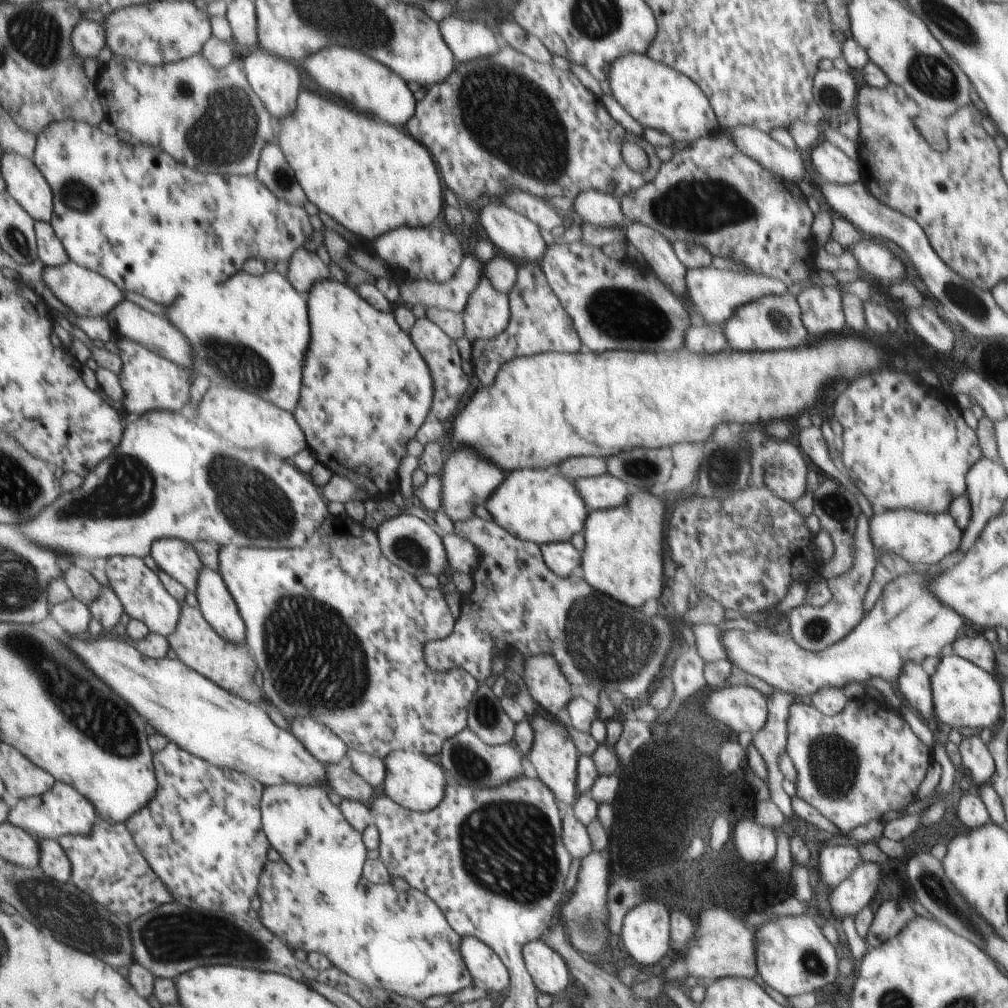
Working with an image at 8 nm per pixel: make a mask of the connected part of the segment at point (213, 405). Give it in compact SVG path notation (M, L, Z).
M209 388L199 406L198 414L205 418L205 424L211 424L217 434L241 448L259 449L285 460L309 448L307 437L292 412L242 388Z

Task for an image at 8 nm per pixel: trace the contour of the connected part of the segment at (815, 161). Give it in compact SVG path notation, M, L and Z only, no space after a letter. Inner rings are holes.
M820 140L809 150L809 158L814 172L832 183L853 184L862 178L859 163L825 140Z

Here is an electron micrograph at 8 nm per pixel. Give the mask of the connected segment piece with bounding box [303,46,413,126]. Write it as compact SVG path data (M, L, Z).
M331 46L323 48L315 54L309 55L303 62L307 74L325 90L341 96L351 108L366 115L377 116L389 124L404 126L413 114L413 98L407 90L405 81L395 76L392 69L376 61L365 53L345 46Z

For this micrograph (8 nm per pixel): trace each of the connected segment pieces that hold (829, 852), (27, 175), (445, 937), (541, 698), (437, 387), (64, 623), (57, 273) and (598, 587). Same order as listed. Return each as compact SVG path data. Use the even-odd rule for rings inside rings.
M849 845L823 847L818 852L816 865L819 880L825 886L832 888L839 886L852 874L853 868L863 861L857 851L855 847Z
M5 152L1 158L1 174L6 190L35 221L52 221L55 193L34 160L14 152Z
M269 861L260 876L258 888L260 908L258 919L285 944L302 957L315 952L324 953L335 967L353 977L353 980L399 996L412 998L418 1004L440 992L458 991L472 984L467 965L460 956L460 936L447 924L437 905L421 891L408 887L404 892L393 889L391 883L371 884L359 878L349 896L321 896L309 880L297 880L297 872L285 862Z
M547 653L526 657L521 676L529 696L550 716L572 699L571 685L554 660Z
M425 317L414 320L413 326L409 331L409 338L413 346L417 348L417 352L425 361L429 369L433 381L433 394L429 414L435 416L437 420L446 423L449 416L453 416L459 400L463 398L463 394L467 392L467 376L461 370L459 364L459 352L455 342L444 331L432 321L427 320Z
M75 597L52 607L50 614L69 636L87 636L94 619L90 606Z
M70 260L67 264L58 267L44 266L40 277L54 296L80 317L107 318L110 312L125 299L125 291L119 288L118 284L105 278L101 273L79 266L75 261Z
M649 488L630 492L629 496L616 507L590 511L584 523L584 547L578 574L599 593L613 597L627 607L639 608L649 598L661 594L661 540L663 540L663 502L649 492Z

